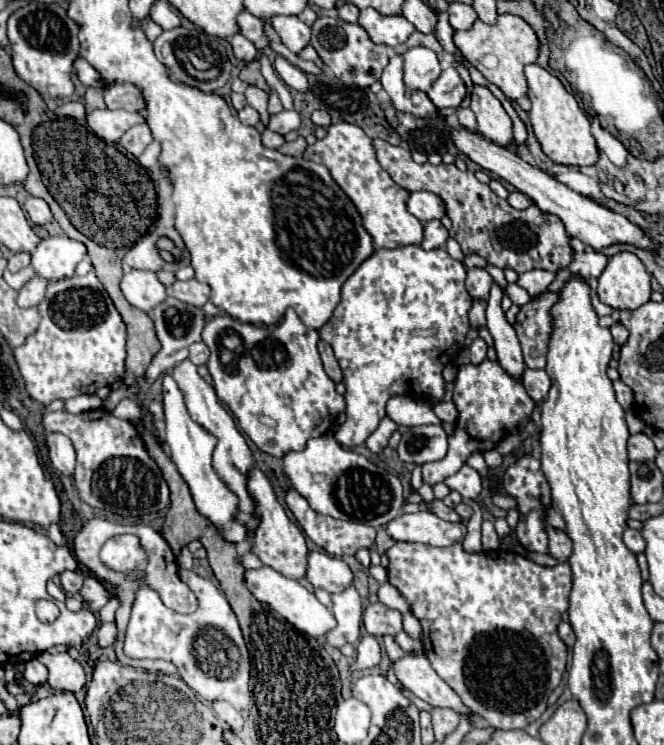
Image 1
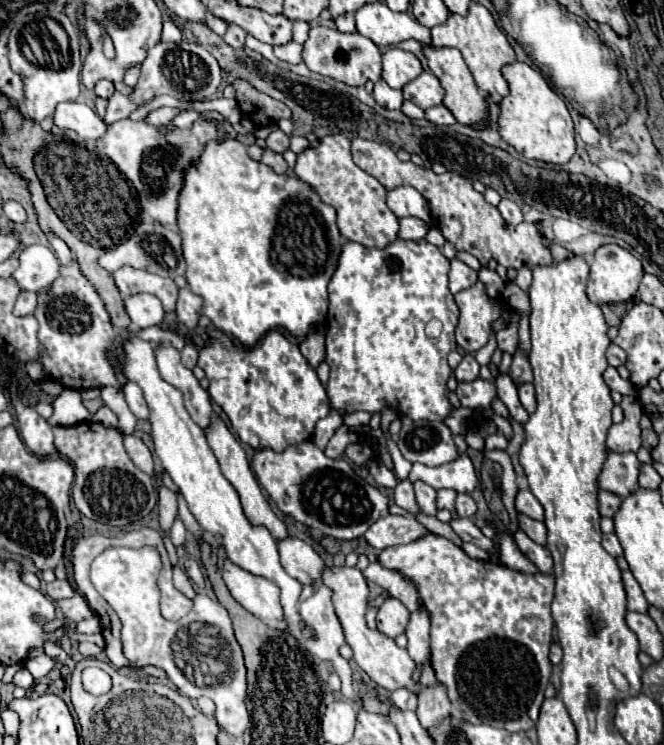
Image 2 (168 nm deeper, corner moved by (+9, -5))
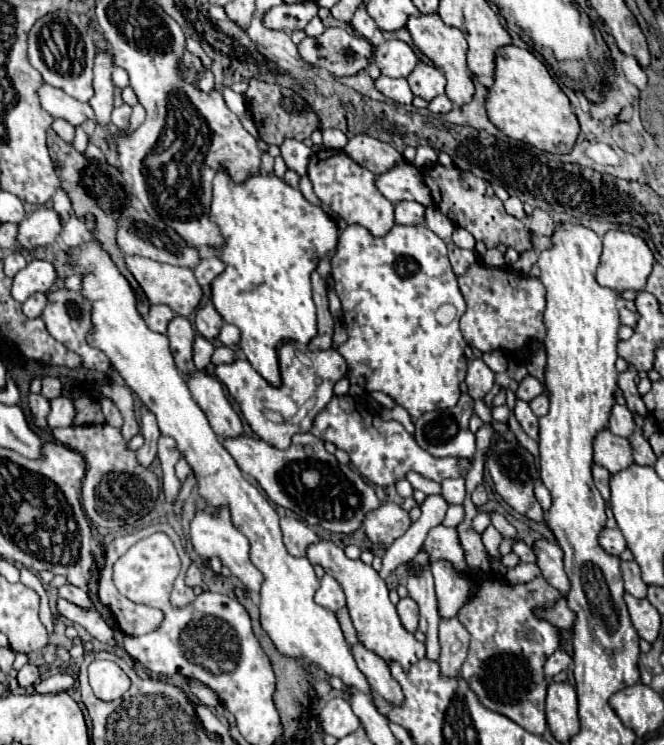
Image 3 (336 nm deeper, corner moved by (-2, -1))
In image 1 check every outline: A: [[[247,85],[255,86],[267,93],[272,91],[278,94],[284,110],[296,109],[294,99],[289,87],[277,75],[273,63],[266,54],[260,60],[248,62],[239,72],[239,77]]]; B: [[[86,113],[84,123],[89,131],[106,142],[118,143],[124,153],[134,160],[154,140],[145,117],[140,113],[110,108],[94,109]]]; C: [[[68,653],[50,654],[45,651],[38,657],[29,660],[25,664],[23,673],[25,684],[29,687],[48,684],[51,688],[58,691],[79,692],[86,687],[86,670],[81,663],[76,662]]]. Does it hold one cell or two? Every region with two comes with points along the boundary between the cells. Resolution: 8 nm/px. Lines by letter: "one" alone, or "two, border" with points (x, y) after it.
A: two, border (259, 60), (260, 74), (272, 90)
B: two, border (145, 123), (134, 124), (118, 142)
C: two, border (38, 657), (47, 670), (46, 683)

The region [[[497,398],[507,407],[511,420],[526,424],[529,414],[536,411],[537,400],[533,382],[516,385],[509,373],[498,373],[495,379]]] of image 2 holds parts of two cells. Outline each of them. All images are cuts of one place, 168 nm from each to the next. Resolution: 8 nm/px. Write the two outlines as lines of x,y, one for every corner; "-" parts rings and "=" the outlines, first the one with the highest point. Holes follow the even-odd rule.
498,373
498,377
495,379
497,388
497,398
503,402
507,407
511,420
517,421
521,424
526,424
529,418
528,412
522,407
520,403
518,387
512,380
512,376
509,373
=
533,382
522,383
517,387
522,407
526,409
526,412
528,412
528,414
532,414
532,412
536,411
537,408
536,391

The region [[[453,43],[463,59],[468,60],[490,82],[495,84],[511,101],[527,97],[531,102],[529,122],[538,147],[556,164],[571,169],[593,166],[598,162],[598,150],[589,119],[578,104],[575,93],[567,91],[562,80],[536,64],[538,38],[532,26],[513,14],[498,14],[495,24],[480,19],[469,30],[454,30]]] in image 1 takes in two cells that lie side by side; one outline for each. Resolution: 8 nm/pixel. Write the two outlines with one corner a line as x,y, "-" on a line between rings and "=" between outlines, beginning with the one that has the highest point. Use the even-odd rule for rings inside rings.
502,13
498,14
495,24
477,19
469,30
454,30
453,43
460,50
463,59
468,60
490,84
495,84
507,99
517,101
518,98
527,96
524,66
536,63
539,42
532,26
523,18
=
531,63
524,66
527,79
527,99
531,102
528,111
529,122
538,147
556,164
564,164
571,169
593,166
598,162
598,150
594,133
591,133
589,119
585,116
584,109
578,104
575,93
567,91
562,80
553,73
547,72
539,64

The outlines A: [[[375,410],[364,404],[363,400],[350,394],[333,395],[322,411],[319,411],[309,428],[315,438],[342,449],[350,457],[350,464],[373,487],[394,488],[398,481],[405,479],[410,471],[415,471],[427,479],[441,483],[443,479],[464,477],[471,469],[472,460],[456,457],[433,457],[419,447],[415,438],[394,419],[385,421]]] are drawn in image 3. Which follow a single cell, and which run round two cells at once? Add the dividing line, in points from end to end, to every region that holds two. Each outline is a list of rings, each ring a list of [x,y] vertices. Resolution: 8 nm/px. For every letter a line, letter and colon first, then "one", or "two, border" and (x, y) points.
A: one

